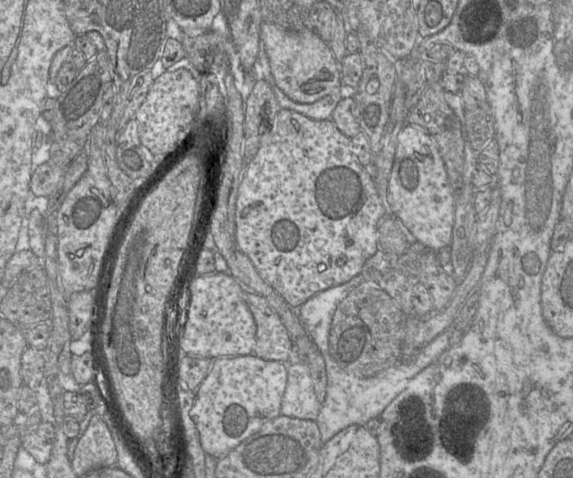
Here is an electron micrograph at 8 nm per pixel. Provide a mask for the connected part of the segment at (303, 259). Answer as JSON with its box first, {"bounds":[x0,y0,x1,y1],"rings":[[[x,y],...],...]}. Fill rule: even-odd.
{"bounds":[236,108,385,309],"rings":[[[281,108],[276,114],[270,130],[261,137],[256,155],[245,165],[236,200],[236,241],[239,248],[249,257],[261,278],[291,308],[298,309],[316,293],[344,284],[361,273],[366,260],[378,250],[378,226],[384,216],[385,209],[368,169],[362,166],[352,153],[351,138],[340,132],[331,119],[312,120],[296,111]]]}

